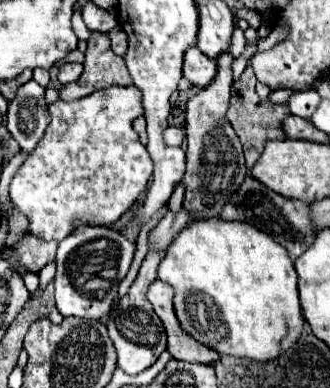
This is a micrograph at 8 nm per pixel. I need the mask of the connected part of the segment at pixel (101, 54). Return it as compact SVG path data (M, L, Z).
M91 33L89 41L87 41L83 65L85 65L83 77L79 81L63 85L59 89L63 101L81 99L99 89L111 87L111 85L127 87L133 83L123 57L119 57L111 51L109 37L103 33Z

